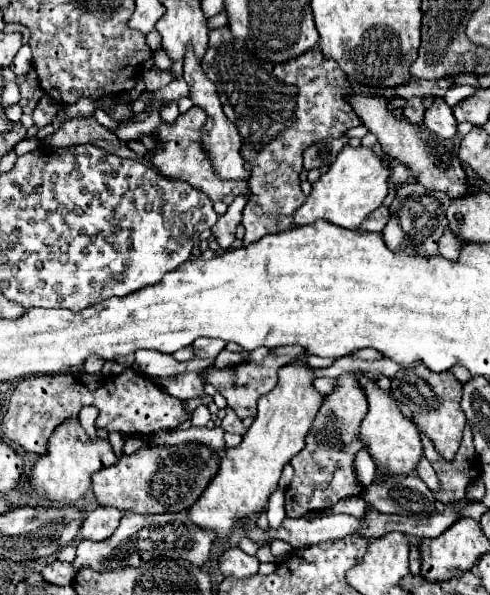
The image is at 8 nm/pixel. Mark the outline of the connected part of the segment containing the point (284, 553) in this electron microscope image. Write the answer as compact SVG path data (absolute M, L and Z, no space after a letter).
M272 541L270 549L272 549L272 555L274 555L276 561L282 561L284 557L288 557L292 553L292 547L288 543L284 543L284 541Z

